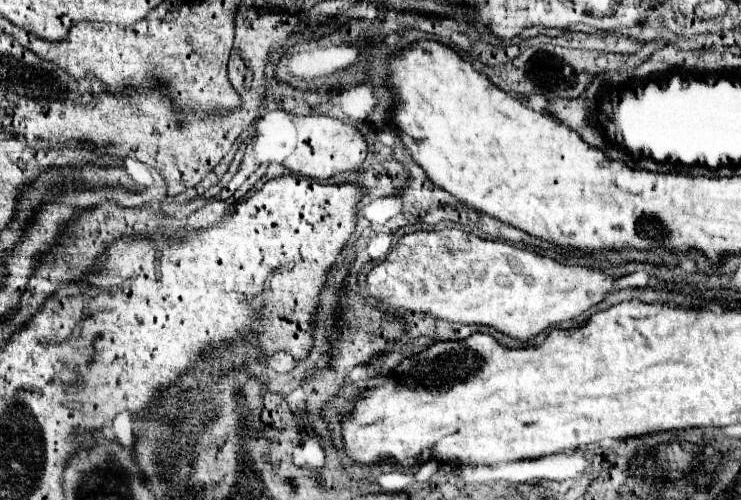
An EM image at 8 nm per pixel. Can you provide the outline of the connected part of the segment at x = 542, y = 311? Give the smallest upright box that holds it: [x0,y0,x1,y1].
[366,229,614,341]

